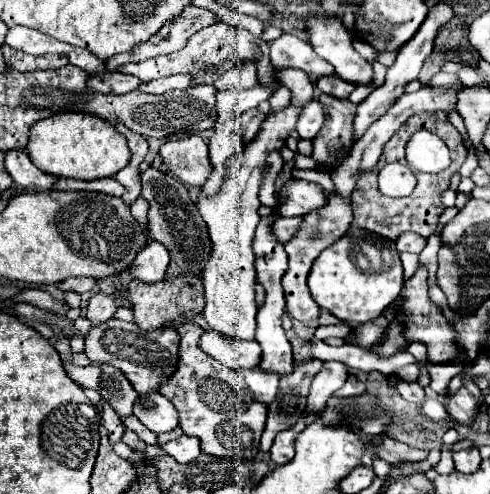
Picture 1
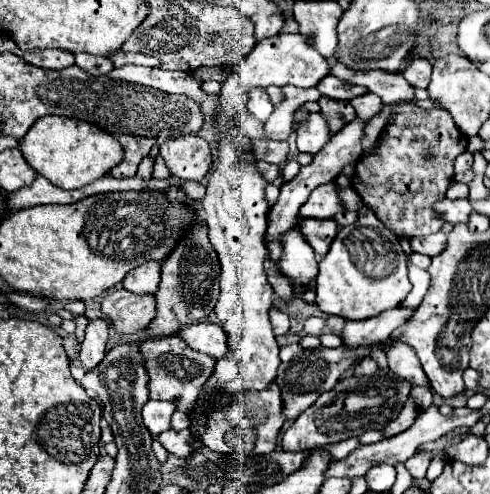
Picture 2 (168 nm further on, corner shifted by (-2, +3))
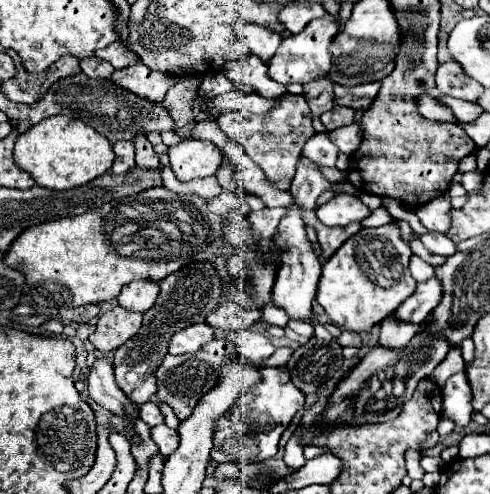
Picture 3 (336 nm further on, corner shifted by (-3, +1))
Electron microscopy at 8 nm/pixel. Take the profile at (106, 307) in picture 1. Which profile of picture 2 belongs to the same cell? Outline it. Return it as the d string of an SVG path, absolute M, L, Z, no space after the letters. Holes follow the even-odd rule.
M95 319L89 323L79 351L79 361L87 371L93 371L105 357L107 331L109 331L109 325L105 319Z

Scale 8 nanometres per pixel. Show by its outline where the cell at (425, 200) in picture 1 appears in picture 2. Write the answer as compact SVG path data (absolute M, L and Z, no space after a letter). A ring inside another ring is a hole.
M395 105L383 127L379 145L357 161L351 187L395 235L417 237L437 233L443 227L443 221L433 213L433 203L445 197L445 191L453 181L453 161L465 149L467 137L443 109Z

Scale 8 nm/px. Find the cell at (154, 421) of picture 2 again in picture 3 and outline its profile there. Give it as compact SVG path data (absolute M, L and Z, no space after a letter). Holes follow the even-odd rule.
M148 401L140 407L140 419L148 425L148 427L156 427L156 425L162 425L164 423L164 415L160 413L158 405L154 401Z

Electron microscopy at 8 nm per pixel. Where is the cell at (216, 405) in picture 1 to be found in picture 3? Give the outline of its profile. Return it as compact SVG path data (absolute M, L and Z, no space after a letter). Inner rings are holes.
M264 367L264 381L258 387L254 387L252 391L246 391L234 403L234 407L216 423L216 429L214 429L214 451L210 453L212 459L216 463L222 463L222 461L248 461L248 463L258 463L258 461L264 461L264 459L274 457L276 451L278 451L280 435L284 433L284 429L290 425L292 417L302 407L304 407L304 395L290 381L290 375L288 375L286 367Z

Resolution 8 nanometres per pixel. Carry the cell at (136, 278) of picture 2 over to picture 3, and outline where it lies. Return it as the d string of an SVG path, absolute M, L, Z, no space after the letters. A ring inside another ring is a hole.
M140 279L134 283L128 283L126 287L122 287L120 295L118 295L118 303L128 309L128 311L148 311L156 299L158 299L158 283L154 283L152 279Z

